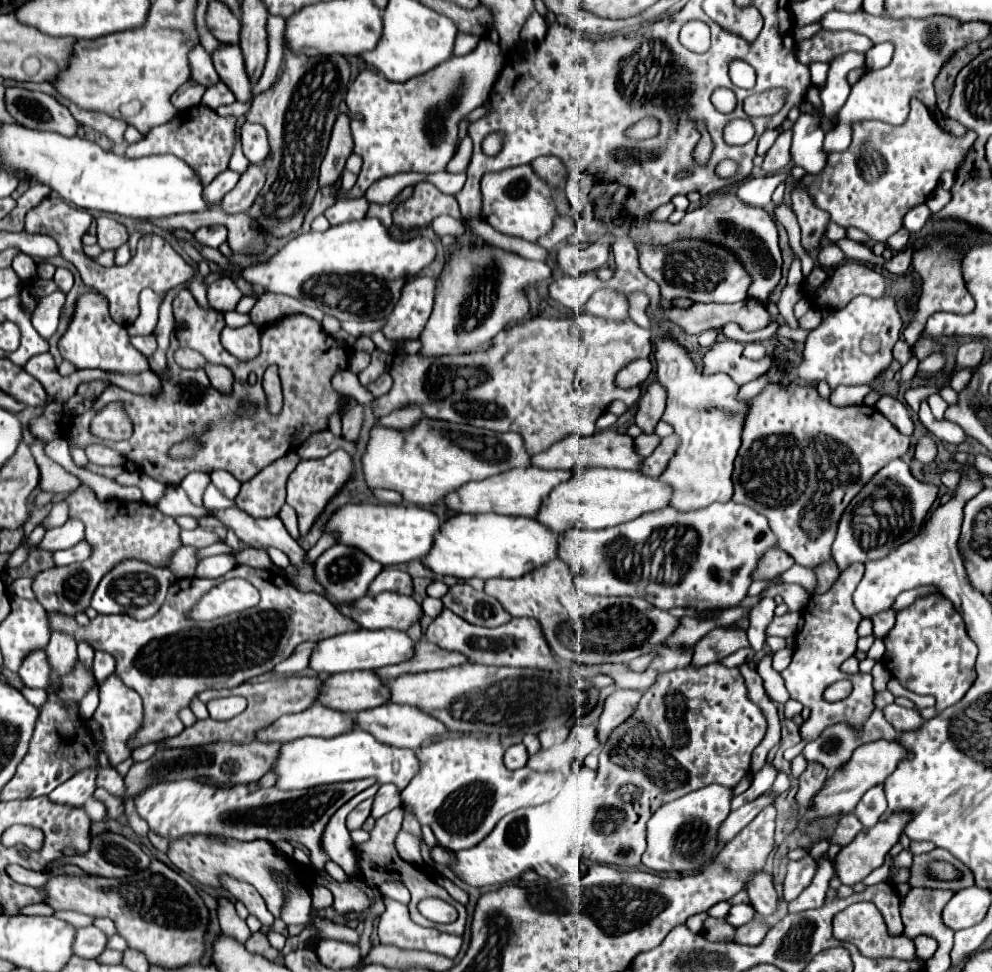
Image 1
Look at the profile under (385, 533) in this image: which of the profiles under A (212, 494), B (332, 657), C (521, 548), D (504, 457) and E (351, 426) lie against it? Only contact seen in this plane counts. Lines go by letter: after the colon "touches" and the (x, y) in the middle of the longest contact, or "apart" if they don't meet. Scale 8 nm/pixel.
A: apart
B: apart
C: touches (433, 540)
D: touches (417, 505)
E: apart

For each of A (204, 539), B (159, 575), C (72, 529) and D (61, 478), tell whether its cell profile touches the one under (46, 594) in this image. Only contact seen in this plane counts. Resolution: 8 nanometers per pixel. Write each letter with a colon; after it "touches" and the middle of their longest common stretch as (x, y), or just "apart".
A: touches (180, 537)
B: touches (117, 565)
C: touches (82, 525)
D: touches (71, 490)

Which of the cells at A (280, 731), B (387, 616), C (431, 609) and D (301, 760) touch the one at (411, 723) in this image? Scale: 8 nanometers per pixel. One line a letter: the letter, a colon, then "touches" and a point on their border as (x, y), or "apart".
A: touches (352, 720)
B: apart
C: apart
D: touches (383, 742)

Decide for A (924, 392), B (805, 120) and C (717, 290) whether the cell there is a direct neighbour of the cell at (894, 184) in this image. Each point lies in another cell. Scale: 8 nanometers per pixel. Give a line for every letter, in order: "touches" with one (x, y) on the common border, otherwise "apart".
A: apart
B: touches (823, 166)
C: apart

